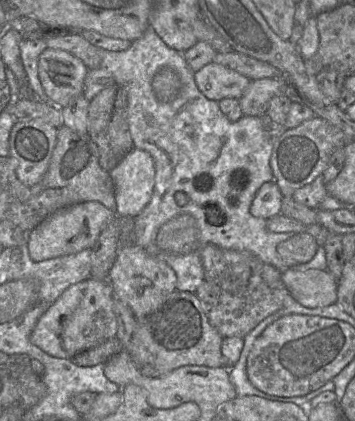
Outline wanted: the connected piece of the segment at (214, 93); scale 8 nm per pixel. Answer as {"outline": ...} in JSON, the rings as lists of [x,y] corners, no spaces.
{"outline":[[[215,62],[195,72],[194,78],[200,92],[217,102],[225,98],[239,100],[251,83],[247,77]]]}

